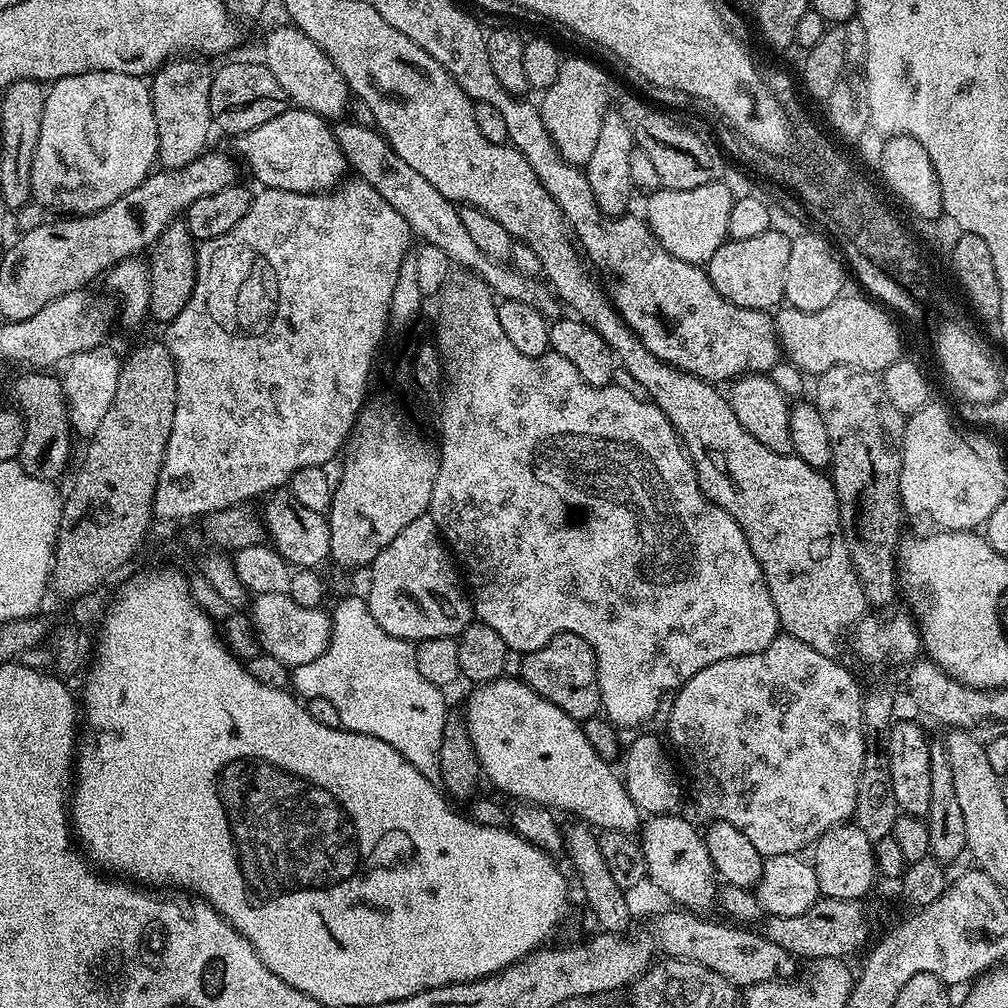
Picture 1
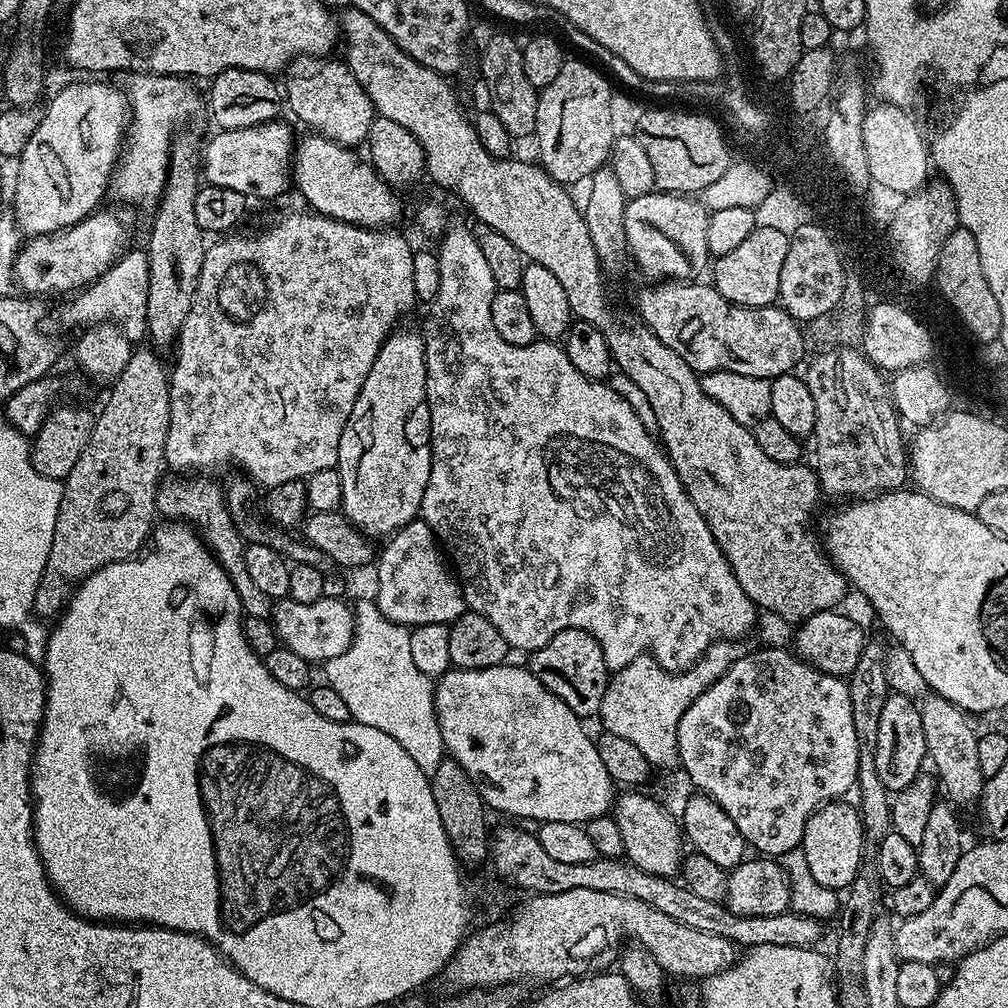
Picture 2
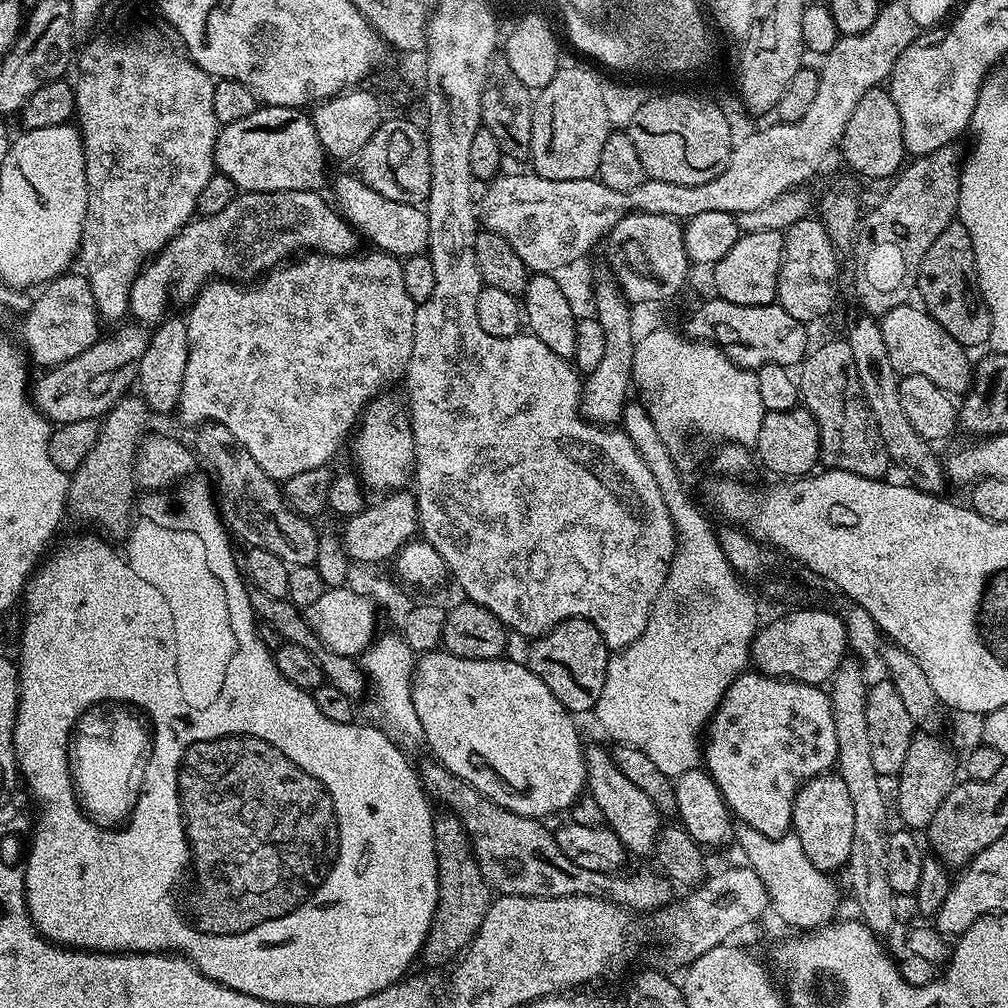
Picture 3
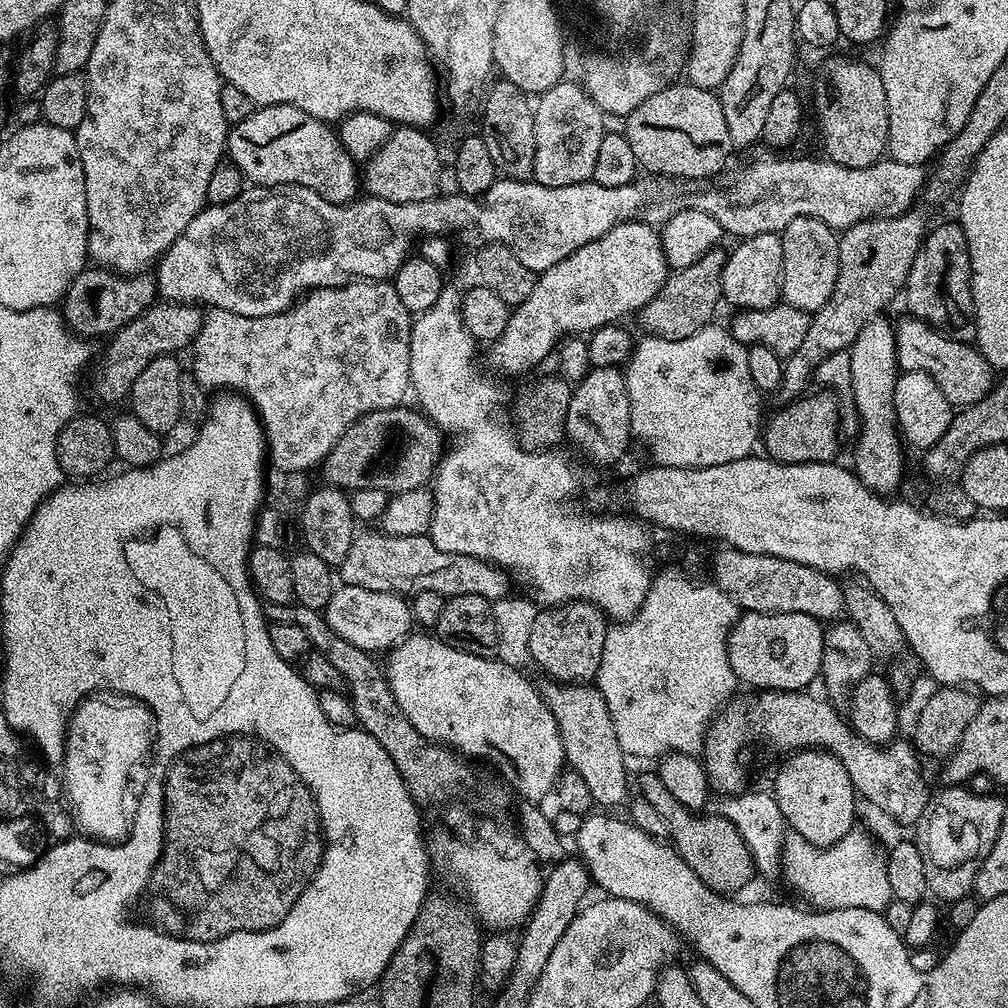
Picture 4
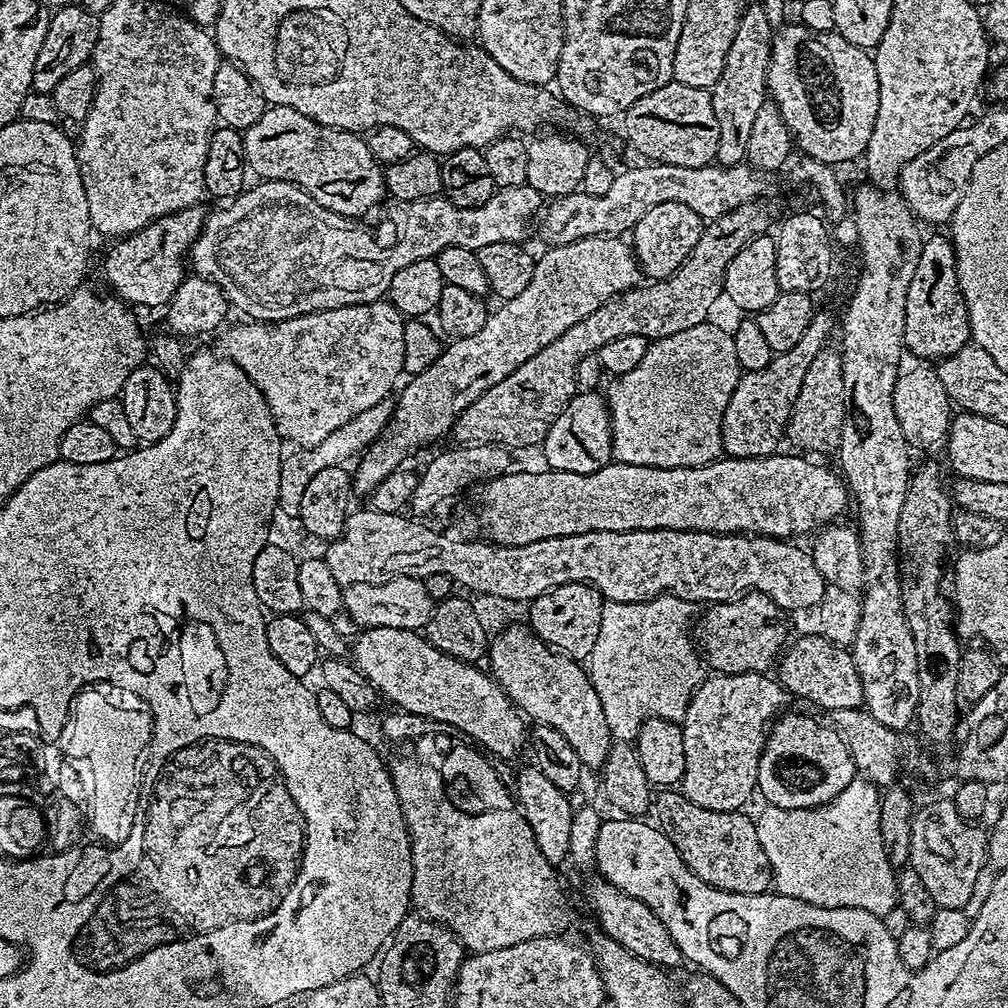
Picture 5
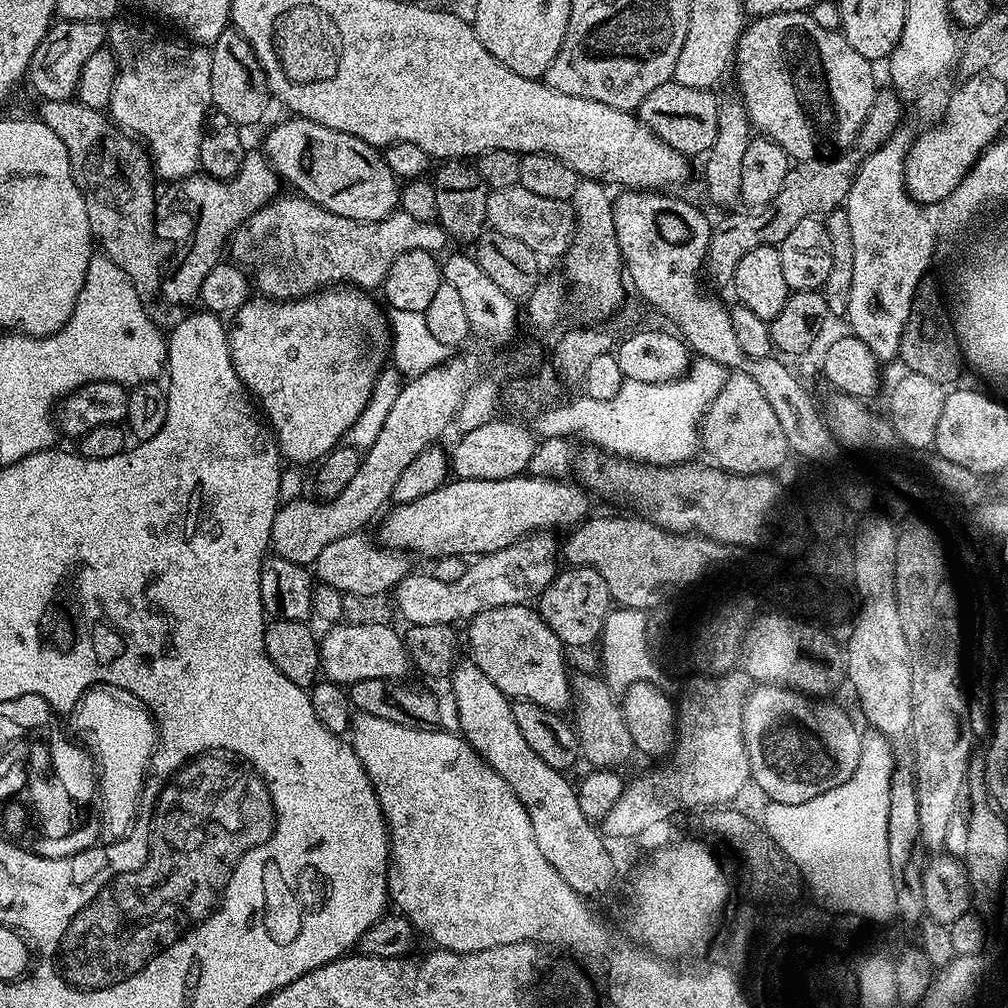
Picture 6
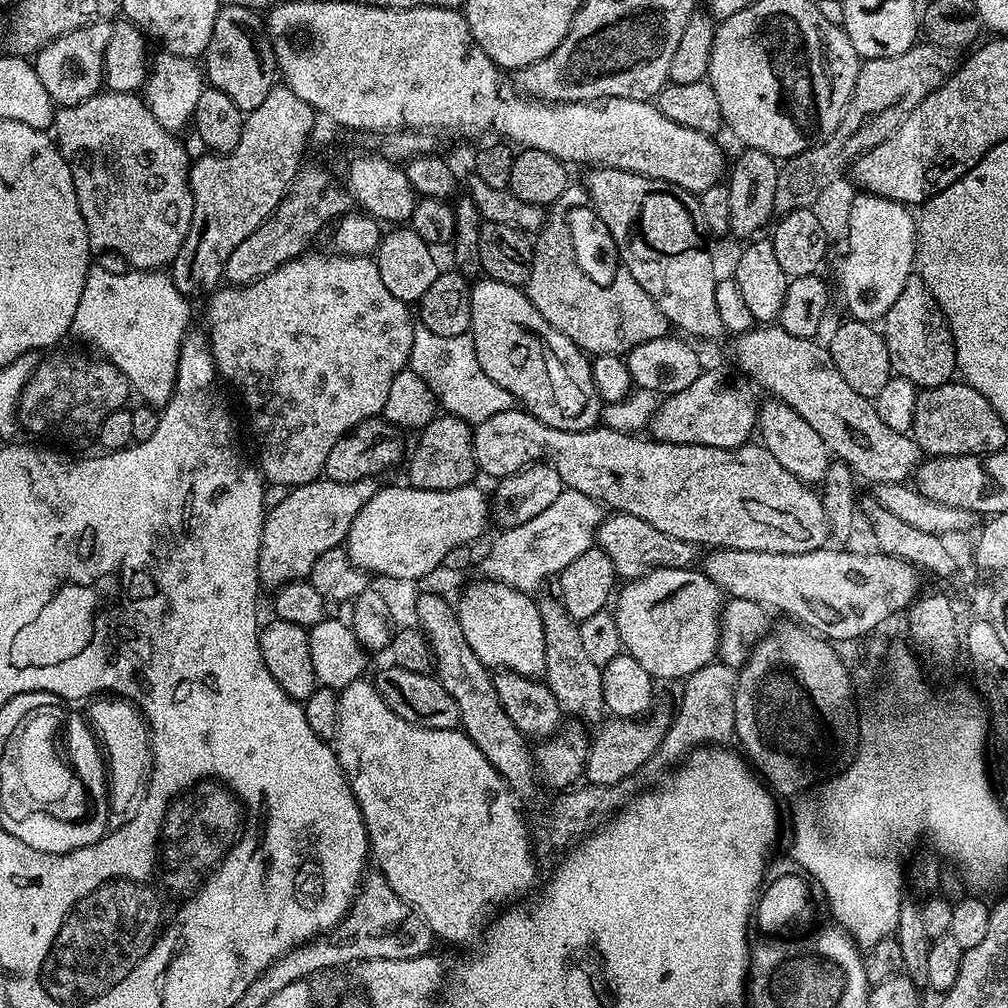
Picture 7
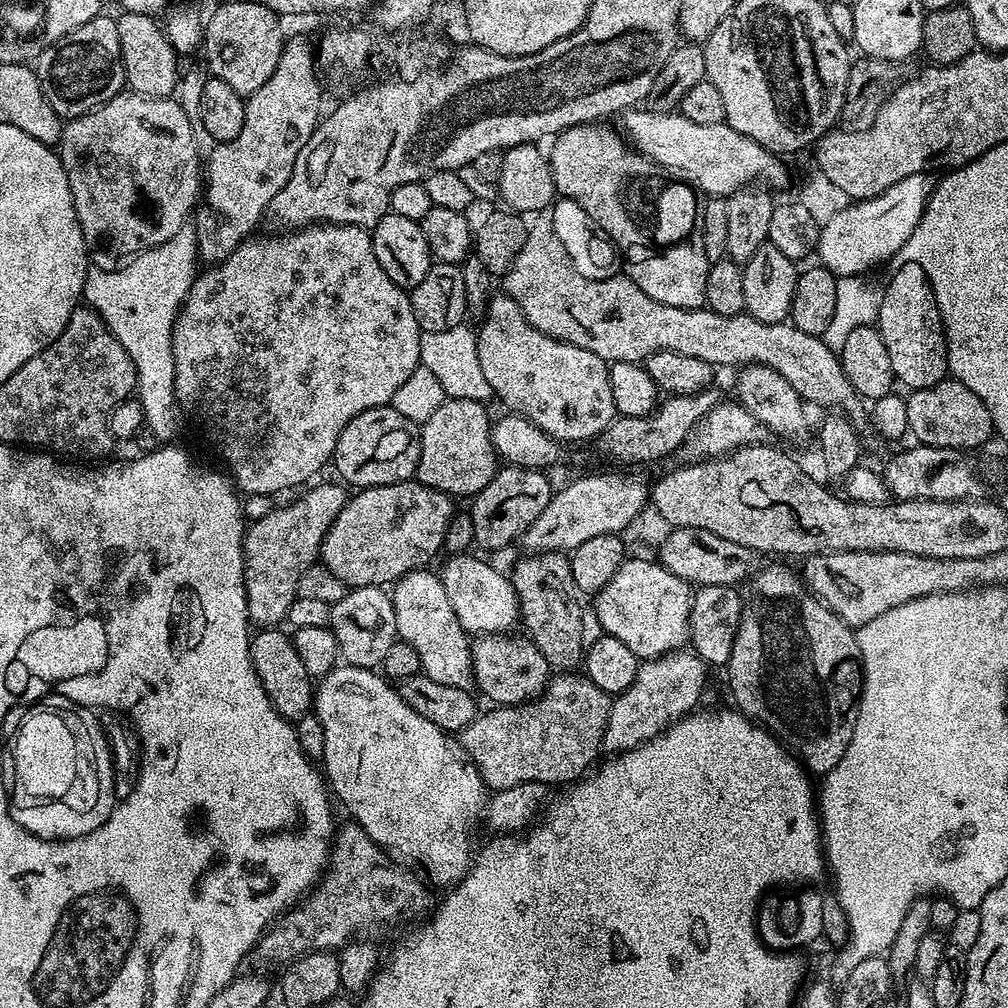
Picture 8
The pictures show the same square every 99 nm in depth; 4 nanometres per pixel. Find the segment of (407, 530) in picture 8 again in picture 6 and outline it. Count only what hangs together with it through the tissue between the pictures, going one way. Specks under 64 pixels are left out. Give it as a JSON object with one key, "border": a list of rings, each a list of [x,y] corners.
{"border":[[[521,474],[514,478],[502,478],[501,480],[453,479],[451,482],[441,484],[430,494],[426,494],[414,502],[389,507],[379,521],[381,524],[378,540],[385,548],[395,548],[396,551],[405,554],[417,552],[420,556],[428,556],[427,558],[485,556],[494,550],[502,550],[506,546],[510,546],[514,541],[521,540],[523,536],[531,536],[534,532],[556,530],[552,528],[560,528],[563,524],[579,525],[589,515],[588,499],[590,496],[579,483],[568,483],[567,479],[551,480],[545,476],[531,474]]]}

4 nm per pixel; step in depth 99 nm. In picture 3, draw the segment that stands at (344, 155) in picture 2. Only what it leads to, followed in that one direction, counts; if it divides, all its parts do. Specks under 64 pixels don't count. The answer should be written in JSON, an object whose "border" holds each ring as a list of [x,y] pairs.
{"border":[[[359,175],[340,176],[331,185],[336,195],[334,207],[361,237],[369,240],[381,252],[390,252],[393,256],[407,258],[422,256],[428,251],[428,214],[423,207],[406,202],[390,202],[382,198],[378,190],[370,190]]]}

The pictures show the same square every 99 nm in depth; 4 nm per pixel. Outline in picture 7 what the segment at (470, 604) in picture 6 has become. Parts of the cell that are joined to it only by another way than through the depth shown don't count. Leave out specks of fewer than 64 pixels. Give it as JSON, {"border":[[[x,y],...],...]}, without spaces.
{"border":[[[566,490],[562,494],[558,494],[557,500],[551,506],[546,506],[546,510],[542,510],[542,514],[530,518],[530,522],[522,522],[513,528],[503,529],[499,533],[501,536],[489,546],[488,553],[485,554],[484,561],[480,564],[481,570],[484,571],[481,573],[487,579],[497,580],[520,592],[535,593],[535,588],[547,576],[559,577],[560,571],[566,566],[570,566],[570,562],[574,562],[574,558],[578,558],[578,554],[586,554],[586,550],[596,544],[596,530],[605,518],[605,509],[597,501],[581,492]]]}

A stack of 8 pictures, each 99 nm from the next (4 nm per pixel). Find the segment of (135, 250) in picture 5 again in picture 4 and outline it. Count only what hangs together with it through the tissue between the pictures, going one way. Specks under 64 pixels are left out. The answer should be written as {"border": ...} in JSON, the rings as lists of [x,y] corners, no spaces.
{"border":[[[88,266],[76,275],[72,285],[64,293],[62,315],[64,323],[76,335],[85,338],[93,338],[92,336],[108,338],[124,324],[147,311],[157,296],[156,282],[151,275],[122,276],[118,272],[109,272],[106,268]]]}

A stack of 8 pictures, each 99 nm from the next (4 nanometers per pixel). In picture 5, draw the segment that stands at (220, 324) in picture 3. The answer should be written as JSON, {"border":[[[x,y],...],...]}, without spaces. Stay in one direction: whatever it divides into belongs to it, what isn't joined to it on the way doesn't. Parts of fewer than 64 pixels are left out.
{"border":[[[383,299],[373,304],[351,304],[311,312],[289,320],[243,322],[223,329],[222,352],[262,390],[281,441],[288,443],[289,440],[297,449],[314,447],[370,406],[393,395],[396,379],[405,375],[404,321],[399,310]]]}

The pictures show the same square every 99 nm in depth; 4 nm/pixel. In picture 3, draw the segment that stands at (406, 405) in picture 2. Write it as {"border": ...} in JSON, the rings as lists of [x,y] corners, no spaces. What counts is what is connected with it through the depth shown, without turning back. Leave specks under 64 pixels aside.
{"border":[[[381,394],[371,401],[361,413],[354,442],[354,458],[357,468],[354,468],[365,489],[376,491],[376,494],[387,494],[397,490],[404,490],[409,487],[415,471],[415,444],[412,440],[412,427],[405,407],[401,406],[389,394]]]}

